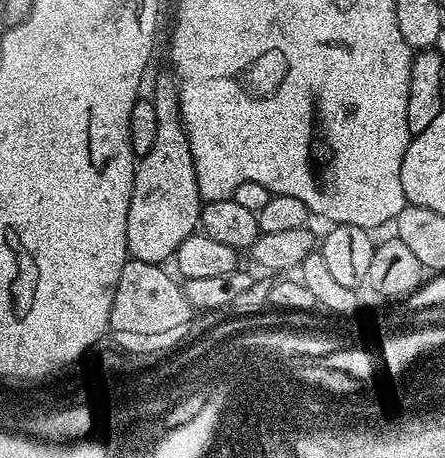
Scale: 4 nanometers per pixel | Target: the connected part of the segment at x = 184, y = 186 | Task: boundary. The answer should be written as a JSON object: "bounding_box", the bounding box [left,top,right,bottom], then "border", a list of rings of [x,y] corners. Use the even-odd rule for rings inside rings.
{"bounding_box":[127,72,203,265],"border":[[[168,72],[166,73],[159,74],[157,82],[153,85],[151,100],[155,107],[155,123],[159,123],[159,127],[155,131],[155,143],[151,143],[151,151],[147,151],[147,155],[143,155],[136,162],[131,187],[131,207],[127,207],[127,247],[130,258],[152,265],[161,265],[168,257],[170,260],[183,243],[183,239],[198,232],[203,204],[193,166],[191,143],[181,121],[181,107],[177,103],[175,81]]]}

